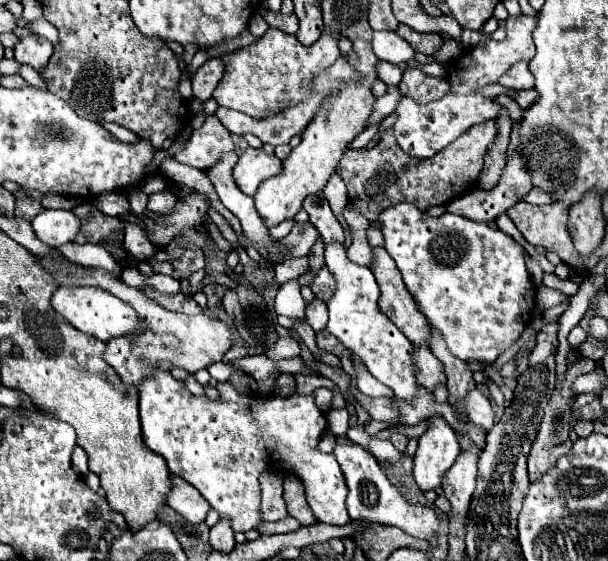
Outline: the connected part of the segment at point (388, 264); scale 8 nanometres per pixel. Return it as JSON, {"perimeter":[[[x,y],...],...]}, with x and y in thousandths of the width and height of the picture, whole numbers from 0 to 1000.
{"perimeter":[[[613,440],[613,465],[610,465],[610,483],[623,504],[627,515],[627,529],[623,529],[623,551],[646,572],[653,576],[653,583],[666,594],[666,601],[673,601],[673,608],[679,608],[679,615],[702,615],[709,590],[706,590],[706,576],[699,569],[699,561],[686,551],[679,526],[666,515],[660,490],[650,476],[650,465],[640,458],[633,440]]]}

